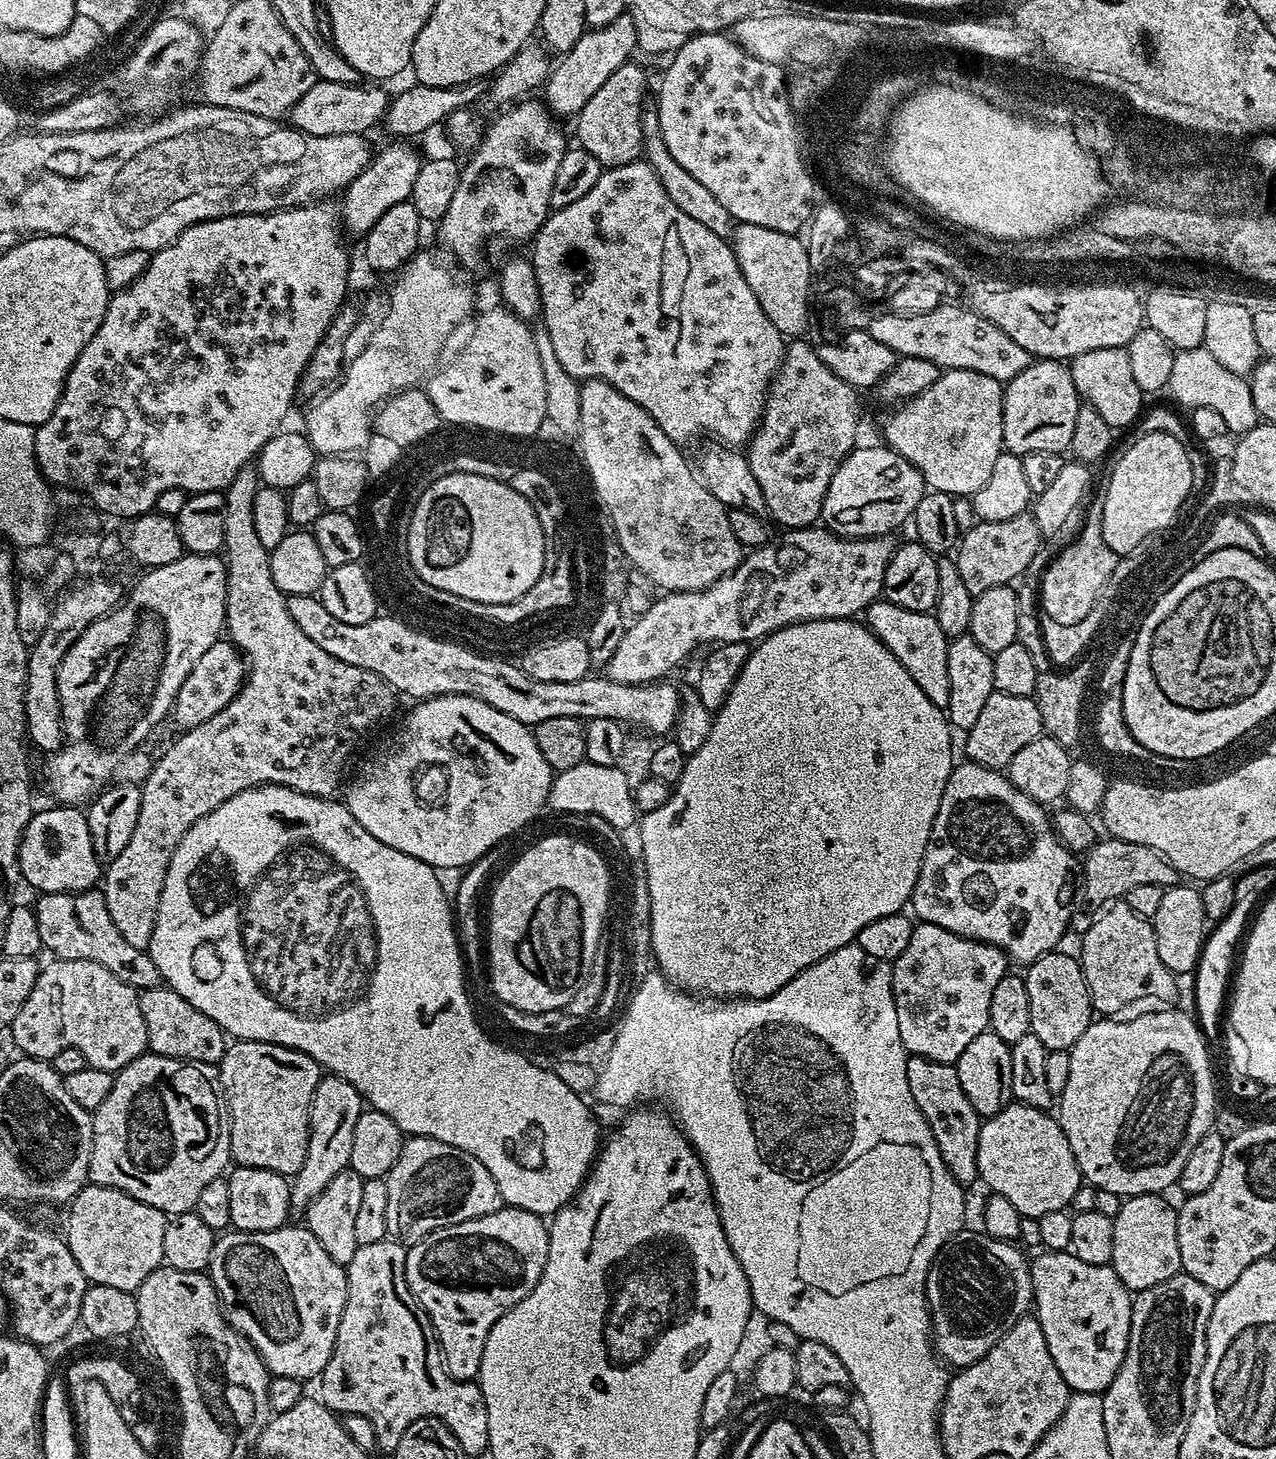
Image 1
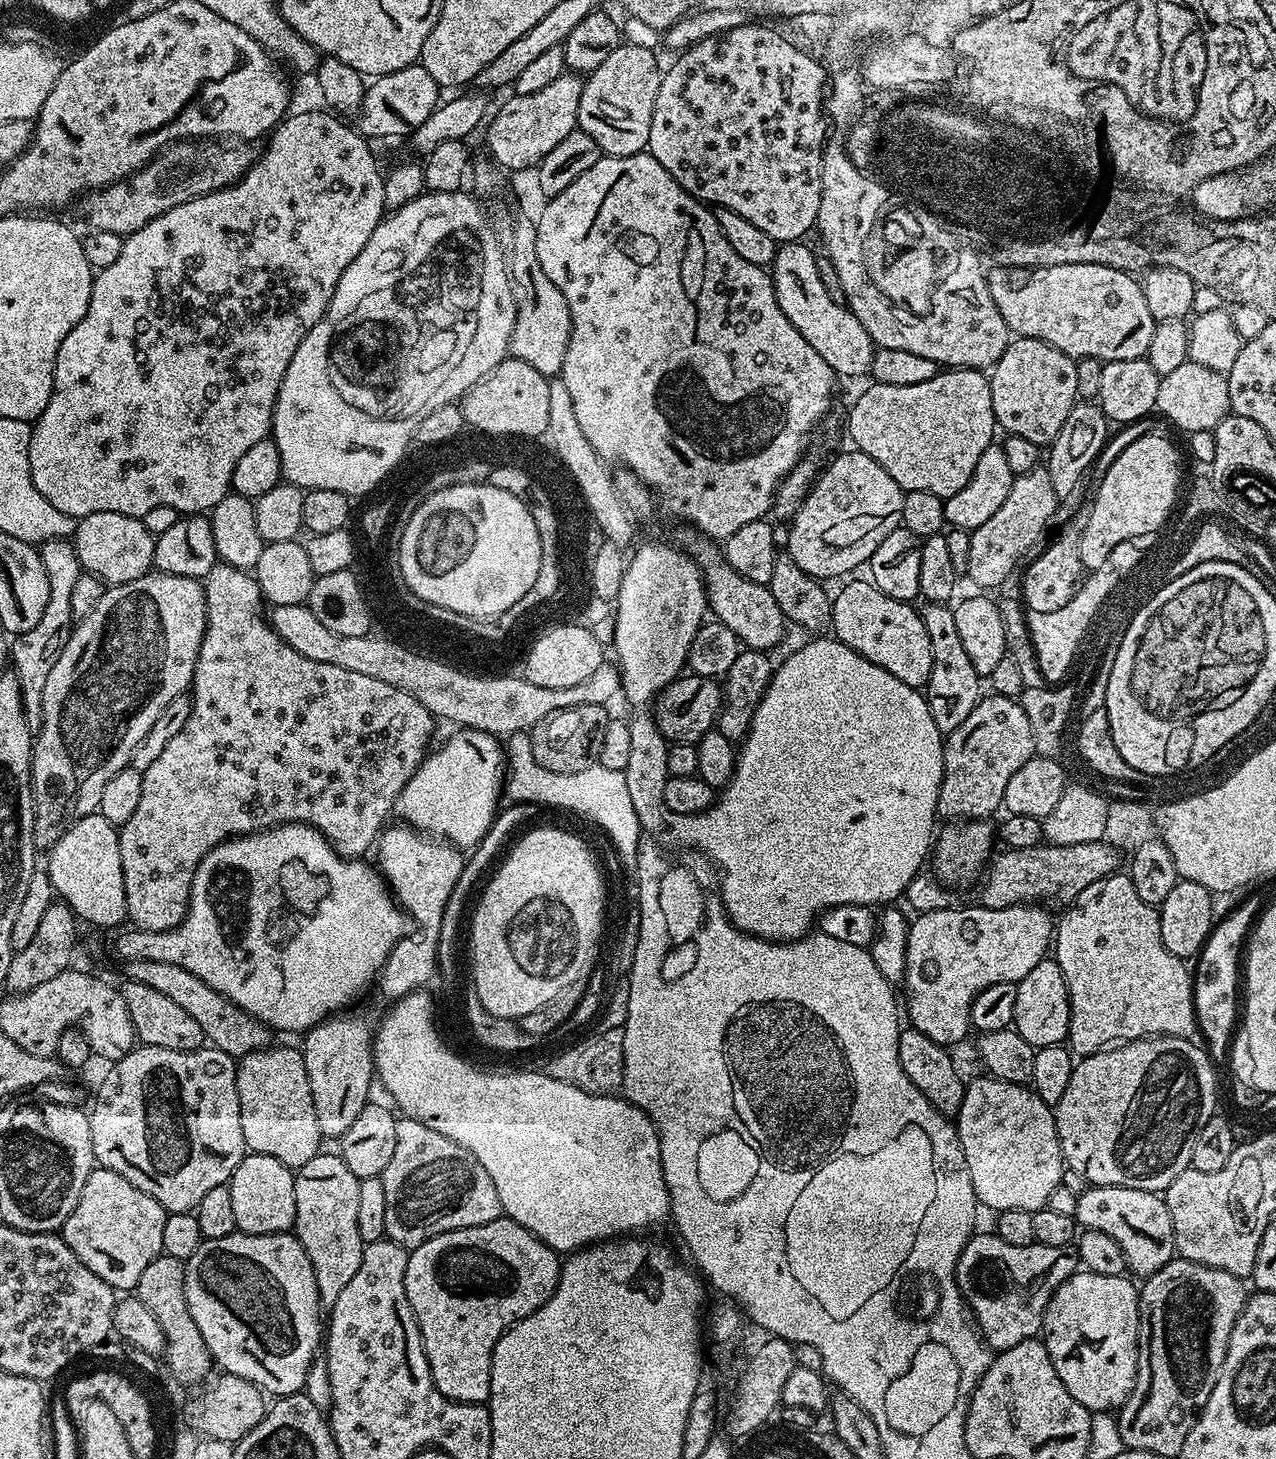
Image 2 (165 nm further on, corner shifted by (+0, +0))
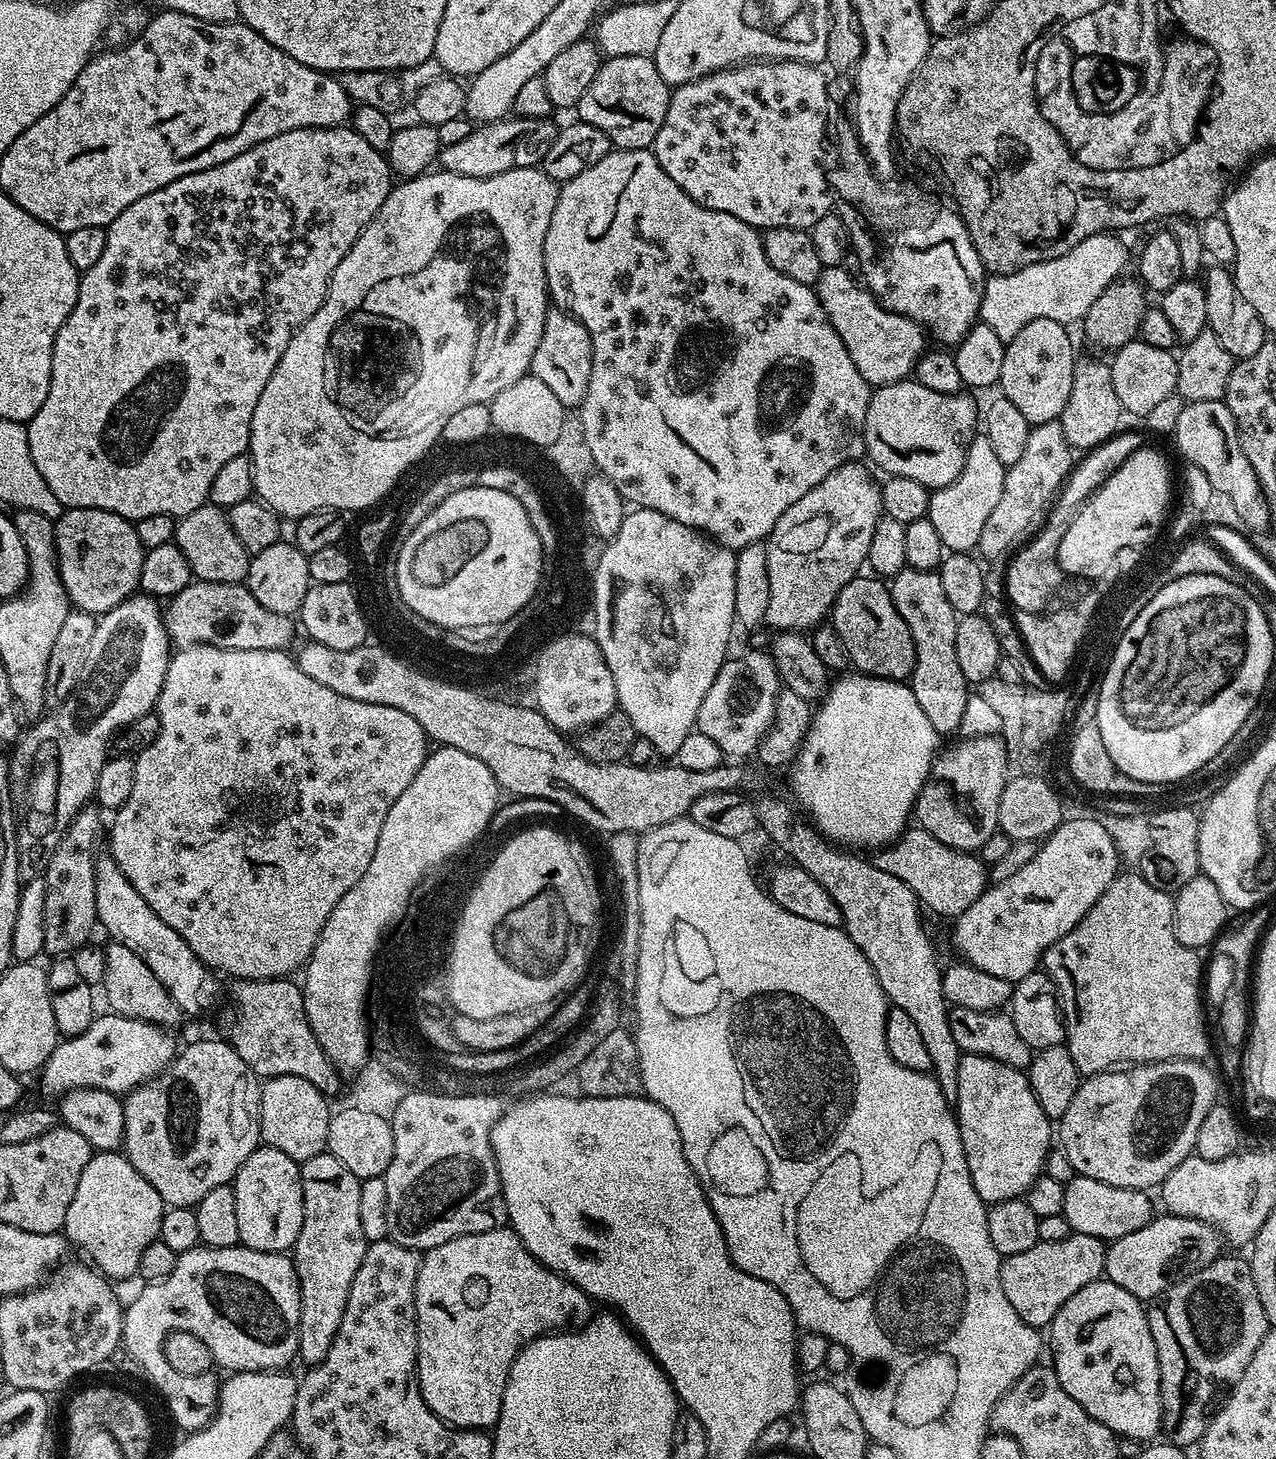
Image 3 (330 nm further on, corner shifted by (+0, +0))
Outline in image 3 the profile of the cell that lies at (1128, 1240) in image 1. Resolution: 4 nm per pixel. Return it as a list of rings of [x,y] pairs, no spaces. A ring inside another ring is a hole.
[[[1074,1177],[1064,1186],[1066,1202],[1064,1217],[1070,1222],[1073,1233],[1097,1236],[1105,1242],[1122,1238],[1126,1234],[1134,1234],[1134,1230],[1142,1230],[1154,1219],[1152,1200],[1147,1191],[1138,1188],[1110,1186],[1106,1182],[1098,1182],[1098,1178]]]

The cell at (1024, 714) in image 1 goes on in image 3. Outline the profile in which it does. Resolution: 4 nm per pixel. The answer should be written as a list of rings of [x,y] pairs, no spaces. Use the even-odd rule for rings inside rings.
[[[999,735],[984,736],[984,737],[970,737],[958,739],[953,748],[948,748],[939,753],[936,759],[932,761],[932,768],[928,771],[926,782],[922,786],[922,790],[916,799],[916,807],[914,809],[914,820],[921,828],[925,828],[930,834],[934,834],[934,838],[938,838],[938,842],[942,842],[951,848],[957,848],[959,852],[975,853],[984,843],[986,838],[990,838],[998,831],[998,802],[1002,802],[1002,790],[1004,785],[1010,779],[1010,771],[1008,772],[1008,748],[1003,744]]]

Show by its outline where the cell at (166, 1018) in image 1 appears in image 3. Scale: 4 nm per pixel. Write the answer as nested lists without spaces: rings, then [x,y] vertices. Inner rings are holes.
[[[112,942],[104,948],[104,1000],[109,1004],[111,1011],[117,1016],[134,1018],[142,1022],[157,1024],[165,1030],[172,1030],[179,1020],[182,1020],[182,1013],[178,1002],[170,998],[166,986],[154,978],[154,970],[134,954],[134,950],[126,950],[126,946]]]

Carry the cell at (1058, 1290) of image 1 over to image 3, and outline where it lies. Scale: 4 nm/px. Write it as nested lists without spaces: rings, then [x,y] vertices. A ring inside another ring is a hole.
[[[1101,1278],[1082,1286],[1052,1320],[1052,1360],[1062,1390],[1117,1437],[1152,1442],[1162,1432],[1160,1367],[1145,1305]]]

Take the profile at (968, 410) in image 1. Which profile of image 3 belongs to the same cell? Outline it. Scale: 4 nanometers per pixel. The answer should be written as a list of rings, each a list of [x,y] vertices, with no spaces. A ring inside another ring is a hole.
[[[915,379],[881,384],[866,410],[864,451],[888,476],[914,478],[929,490],[954,482],[966,462],[968,443],[978,432],[978,408],[960,392],[942,394],[926,390]]]

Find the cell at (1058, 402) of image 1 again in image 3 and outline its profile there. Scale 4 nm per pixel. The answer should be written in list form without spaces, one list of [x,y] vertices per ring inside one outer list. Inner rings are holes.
[[[1038,318],[1023,326],[1006,344],[999,391],[1026,417],[1030,425],[1059,420],[1066,402],[1070,402],[1070,390],[1074,386],[1074,366],[1078,352],[1072,349],[1069,329],[1050,318]]]

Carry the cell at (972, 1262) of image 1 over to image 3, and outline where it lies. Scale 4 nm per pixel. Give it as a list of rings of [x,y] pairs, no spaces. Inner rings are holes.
[[[1073,1234],[1062,1238],[1062,1242],[1040,1242],[1022,1250],[1022,1254],[1005,1256],[1000,1262],[1000,1281],[1006,1290],[1010,1306],[1031,1328],[1044,1330],[1082,1286],[1104,1276],[1105,1241],[1097,1236]]]

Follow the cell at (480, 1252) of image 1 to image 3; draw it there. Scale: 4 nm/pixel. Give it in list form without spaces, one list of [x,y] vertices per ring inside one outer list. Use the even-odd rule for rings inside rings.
[[[505,1226],[486,1230],[478,1234],[466,1234],[454,1238],[450,1242],[442,1242],[442,1246],[434,1246],[423,1253],[418,1278],[416,1279],[416,1383],[420,1385],[420,1393],[428,1409],[445,1424],[461,1430],[492,1430],[498,1422],[498,1414],[502,1410],[502,1394],[506,1390],[506,1382],[510,1374],[510,1366],[514,1358],[531,1340],[546,1336],[553,1332],[567,1329],[569,1326],[583,1326],[594,1315],[594,1301],[587,1296],[574,1282],[565,1276],[552,1272],[518,1238],[511,1227]]]

